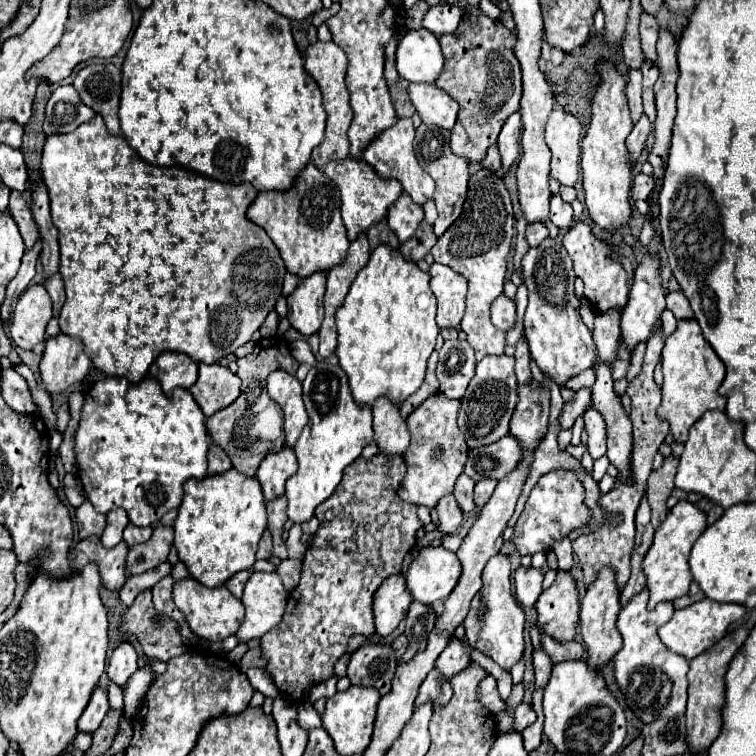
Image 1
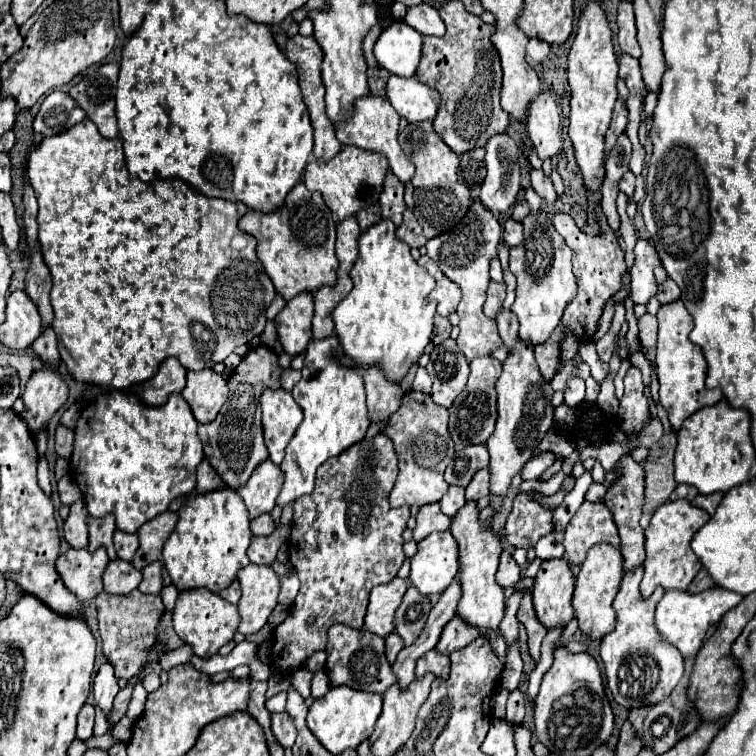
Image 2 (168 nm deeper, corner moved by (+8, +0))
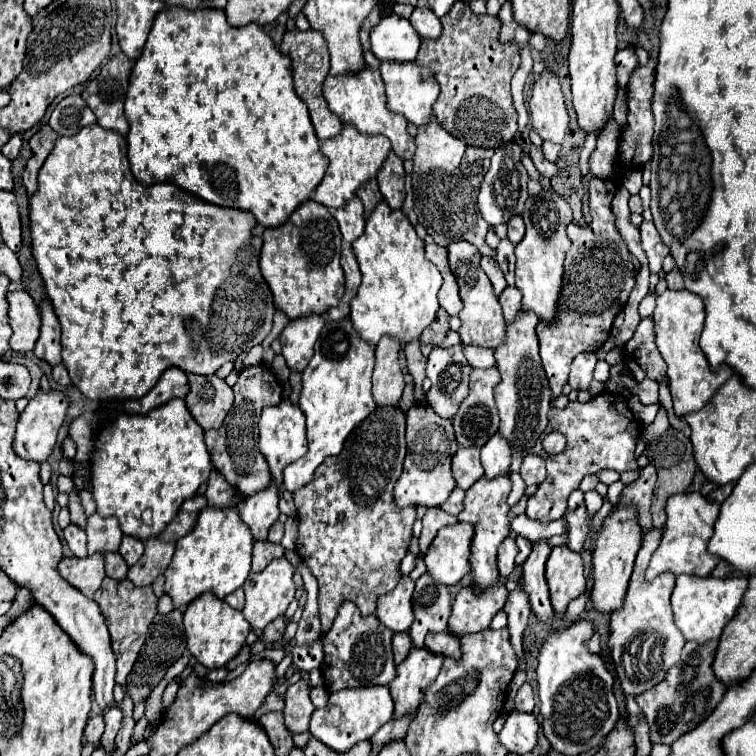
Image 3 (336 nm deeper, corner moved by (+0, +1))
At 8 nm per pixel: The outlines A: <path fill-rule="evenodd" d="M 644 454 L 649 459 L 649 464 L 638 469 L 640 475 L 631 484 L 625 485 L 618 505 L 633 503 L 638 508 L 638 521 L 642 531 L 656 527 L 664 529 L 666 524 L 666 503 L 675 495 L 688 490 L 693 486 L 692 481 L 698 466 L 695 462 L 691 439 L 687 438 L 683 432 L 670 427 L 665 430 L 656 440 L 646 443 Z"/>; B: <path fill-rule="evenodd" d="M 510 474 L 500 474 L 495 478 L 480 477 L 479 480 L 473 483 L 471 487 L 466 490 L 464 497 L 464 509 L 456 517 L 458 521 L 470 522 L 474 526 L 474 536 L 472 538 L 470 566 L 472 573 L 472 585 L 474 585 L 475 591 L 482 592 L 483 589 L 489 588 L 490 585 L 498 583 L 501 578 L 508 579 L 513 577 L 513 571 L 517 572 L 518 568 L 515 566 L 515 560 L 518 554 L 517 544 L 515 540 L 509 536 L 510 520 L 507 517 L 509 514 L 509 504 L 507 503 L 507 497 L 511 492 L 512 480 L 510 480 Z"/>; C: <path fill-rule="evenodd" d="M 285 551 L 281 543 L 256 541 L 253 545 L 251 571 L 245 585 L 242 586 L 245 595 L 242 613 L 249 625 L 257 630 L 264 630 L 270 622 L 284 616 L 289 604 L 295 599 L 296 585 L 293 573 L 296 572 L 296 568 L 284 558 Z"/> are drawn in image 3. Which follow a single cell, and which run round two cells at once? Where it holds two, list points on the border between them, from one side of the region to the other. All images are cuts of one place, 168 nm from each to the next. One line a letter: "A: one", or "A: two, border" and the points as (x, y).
A: two, border (650, 462), (657, 474), (649, 507), (652, 526)
B: two, border (508, 536), (500, 542), (495, 556), (500, 578)
C: two, border (283, 557), (276, 557), (260, 571), (250, 573)

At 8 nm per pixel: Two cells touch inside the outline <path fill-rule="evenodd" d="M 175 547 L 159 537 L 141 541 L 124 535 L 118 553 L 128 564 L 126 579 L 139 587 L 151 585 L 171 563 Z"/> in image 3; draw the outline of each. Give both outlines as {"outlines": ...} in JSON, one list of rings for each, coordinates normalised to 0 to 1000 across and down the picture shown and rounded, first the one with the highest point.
{"outlines":[[[[164,708],[156,731],[169,750],[173,750],[187,739],[190,731],[190,716]]],[[[210,710],[190,716],[190,731],[180,746],[169,750],[167,766],[184,776],[194,776],[216,759],[229,739],[233,718],[212,714]]]]}

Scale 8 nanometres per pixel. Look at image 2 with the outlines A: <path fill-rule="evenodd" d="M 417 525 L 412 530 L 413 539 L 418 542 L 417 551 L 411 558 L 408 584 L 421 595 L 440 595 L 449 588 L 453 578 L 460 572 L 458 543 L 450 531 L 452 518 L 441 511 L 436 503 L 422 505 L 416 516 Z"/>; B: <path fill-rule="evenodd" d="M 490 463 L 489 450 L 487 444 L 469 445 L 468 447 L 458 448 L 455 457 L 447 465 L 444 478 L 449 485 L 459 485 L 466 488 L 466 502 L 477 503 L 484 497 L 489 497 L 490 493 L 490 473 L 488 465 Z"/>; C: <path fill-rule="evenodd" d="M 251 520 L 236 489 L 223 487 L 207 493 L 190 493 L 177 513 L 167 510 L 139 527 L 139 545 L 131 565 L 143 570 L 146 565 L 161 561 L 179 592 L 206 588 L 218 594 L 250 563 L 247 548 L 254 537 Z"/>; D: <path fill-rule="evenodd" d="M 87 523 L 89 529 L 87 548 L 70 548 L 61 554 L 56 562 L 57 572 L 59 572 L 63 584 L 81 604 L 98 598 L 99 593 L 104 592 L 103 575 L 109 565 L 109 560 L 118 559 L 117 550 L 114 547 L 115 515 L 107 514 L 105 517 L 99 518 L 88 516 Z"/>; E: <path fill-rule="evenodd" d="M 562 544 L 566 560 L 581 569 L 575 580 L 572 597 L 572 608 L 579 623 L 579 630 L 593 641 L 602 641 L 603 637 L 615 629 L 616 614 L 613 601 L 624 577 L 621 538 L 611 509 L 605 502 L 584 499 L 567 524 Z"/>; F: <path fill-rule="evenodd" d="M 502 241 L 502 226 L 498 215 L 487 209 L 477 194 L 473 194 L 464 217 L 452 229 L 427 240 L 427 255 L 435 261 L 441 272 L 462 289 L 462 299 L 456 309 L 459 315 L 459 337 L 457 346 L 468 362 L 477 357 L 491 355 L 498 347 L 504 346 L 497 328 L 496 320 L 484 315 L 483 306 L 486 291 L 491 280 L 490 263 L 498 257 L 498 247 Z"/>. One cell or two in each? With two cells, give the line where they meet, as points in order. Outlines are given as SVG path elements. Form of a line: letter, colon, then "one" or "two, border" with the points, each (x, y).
A: two, border (449, 530), (433, 531), (418, 542)
B: two, border (487, 468), (481, 468), (470, 479), (466, 487)
C: two, border (178, 512), (174, 528), (162, 544), (161, 560)
D: two, border (85, 548), (91, 551), (101, 545), (106, 549), (110, 559)
E: two, border (620, 550), (608, 543), (595, 544), (586, 553), (584, 561), (579, 565)
F: one

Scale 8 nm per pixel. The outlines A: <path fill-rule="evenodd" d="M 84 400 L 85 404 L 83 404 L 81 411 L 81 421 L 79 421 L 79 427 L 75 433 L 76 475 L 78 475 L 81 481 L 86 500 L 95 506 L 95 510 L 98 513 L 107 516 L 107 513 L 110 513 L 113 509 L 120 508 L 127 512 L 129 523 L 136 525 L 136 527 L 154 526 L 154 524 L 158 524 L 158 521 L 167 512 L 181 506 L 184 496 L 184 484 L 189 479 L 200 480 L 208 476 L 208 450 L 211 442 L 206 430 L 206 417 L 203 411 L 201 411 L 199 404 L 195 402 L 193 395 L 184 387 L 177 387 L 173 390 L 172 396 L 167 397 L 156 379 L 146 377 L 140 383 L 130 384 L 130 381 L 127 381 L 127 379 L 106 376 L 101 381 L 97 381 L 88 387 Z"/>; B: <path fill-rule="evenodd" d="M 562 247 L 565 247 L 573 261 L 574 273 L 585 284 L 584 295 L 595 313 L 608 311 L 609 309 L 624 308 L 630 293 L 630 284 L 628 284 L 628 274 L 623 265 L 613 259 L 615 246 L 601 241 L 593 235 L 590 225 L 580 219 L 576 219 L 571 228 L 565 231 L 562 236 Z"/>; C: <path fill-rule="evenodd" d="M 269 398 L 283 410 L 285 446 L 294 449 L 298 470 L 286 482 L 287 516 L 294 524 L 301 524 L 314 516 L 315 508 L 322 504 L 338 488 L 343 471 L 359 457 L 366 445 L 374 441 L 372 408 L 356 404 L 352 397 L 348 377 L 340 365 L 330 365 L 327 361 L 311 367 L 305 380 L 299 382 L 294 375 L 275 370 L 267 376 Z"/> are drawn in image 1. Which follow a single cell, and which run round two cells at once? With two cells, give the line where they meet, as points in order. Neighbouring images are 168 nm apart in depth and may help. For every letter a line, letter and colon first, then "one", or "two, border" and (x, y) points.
A: one
B: one
C: two, border (302, 382), (301, 398), (308, 418), (292, 448)

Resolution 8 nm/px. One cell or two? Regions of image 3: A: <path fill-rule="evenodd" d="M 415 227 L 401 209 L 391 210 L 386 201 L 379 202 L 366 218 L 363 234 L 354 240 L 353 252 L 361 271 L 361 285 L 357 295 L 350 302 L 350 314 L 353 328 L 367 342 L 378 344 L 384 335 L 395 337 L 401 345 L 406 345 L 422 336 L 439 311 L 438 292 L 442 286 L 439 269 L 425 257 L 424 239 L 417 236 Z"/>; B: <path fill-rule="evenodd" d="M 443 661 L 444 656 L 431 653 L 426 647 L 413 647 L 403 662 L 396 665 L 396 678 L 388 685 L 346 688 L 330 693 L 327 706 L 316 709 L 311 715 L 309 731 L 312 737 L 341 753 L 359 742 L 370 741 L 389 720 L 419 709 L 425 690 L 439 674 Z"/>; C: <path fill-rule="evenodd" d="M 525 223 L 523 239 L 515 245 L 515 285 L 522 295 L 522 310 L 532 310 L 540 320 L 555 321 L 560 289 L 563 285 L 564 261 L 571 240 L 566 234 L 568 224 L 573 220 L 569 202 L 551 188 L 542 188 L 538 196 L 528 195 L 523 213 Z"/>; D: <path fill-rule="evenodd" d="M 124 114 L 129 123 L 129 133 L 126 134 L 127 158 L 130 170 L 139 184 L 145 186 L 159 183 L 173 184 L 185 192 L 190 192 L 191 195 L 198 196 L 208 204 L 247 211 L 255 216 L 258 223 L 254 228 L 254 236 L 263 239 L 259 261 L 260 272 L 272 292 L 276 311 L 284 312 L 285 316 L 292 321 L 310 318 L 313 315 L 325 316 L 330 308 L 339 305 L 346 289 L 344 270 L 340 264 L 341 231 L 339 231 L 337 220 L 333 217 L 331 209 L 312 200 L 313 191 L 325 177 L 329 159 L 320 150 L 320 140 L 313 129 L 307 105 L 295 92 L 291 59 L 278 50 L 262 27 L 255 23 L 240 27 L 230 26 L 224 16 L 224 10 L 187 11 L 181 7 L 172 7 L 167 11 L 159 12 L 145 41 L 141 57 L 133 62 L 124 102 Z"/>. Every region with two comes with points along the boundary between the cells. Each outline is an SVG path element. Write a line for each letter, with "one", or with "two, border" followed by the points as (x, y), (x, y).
A: one
B: two, border (388, 685), (387, 687), (393, 701), (393, 718)
C: one
D: two, border (311, 199), (304, 201), (280, 225), (266, 227), (261, 223), (257, 223)

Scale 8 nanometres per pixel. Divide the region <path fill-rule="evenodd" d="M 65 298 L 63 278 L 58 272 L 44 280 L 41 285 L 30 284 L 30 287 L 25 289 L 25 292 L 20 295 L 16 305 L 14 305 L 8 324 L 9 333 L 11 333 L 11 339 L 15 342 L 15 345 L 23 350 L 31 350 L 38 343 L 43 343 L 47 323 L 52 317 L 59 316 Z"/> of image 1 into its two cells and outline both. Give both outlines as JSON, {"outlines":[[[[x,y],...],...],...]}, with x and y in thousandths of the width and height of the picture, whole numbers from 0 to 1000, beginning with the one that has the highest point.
{"outlines":[[[[75,360],[74,364],[69,364],[69,366],[58,370],[56,377],[60,380],[62,389],[65,389],[67,393],[71,414],[70,419],[77,419],[87,394],[83,368],[81,366],[81,362]]],[[[40,376],[40,380],[36,380],[33,386],[26,390],[16,410],[11,429],[15,448],[22,459],[28,459],[30,463],[44,462],[50,454],[57,454],[60,434],[70,418],[69,397],[66,390],[62,389],[60,380],[56,376]]]]}

